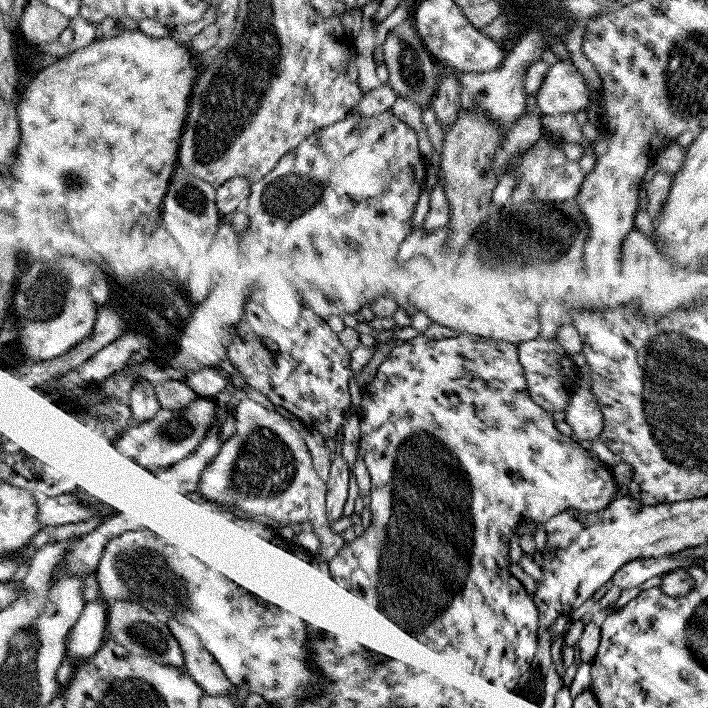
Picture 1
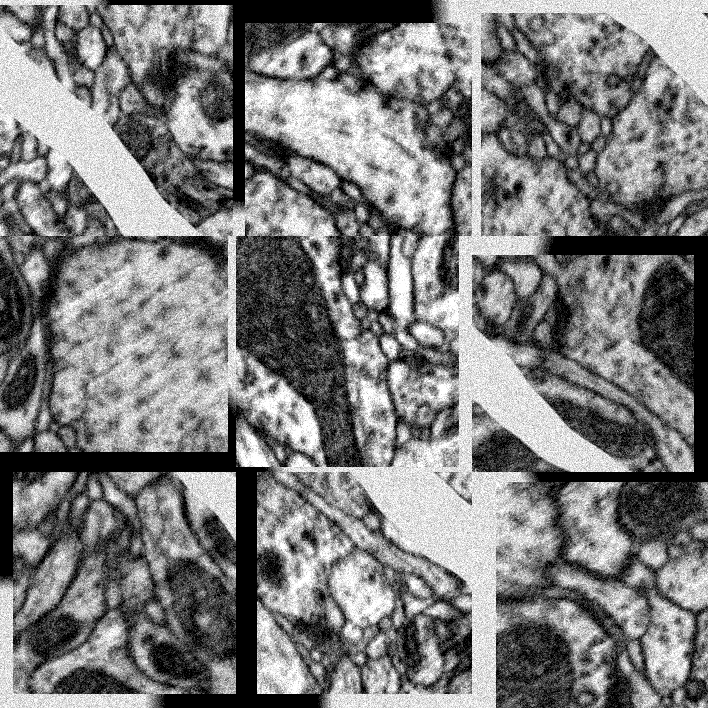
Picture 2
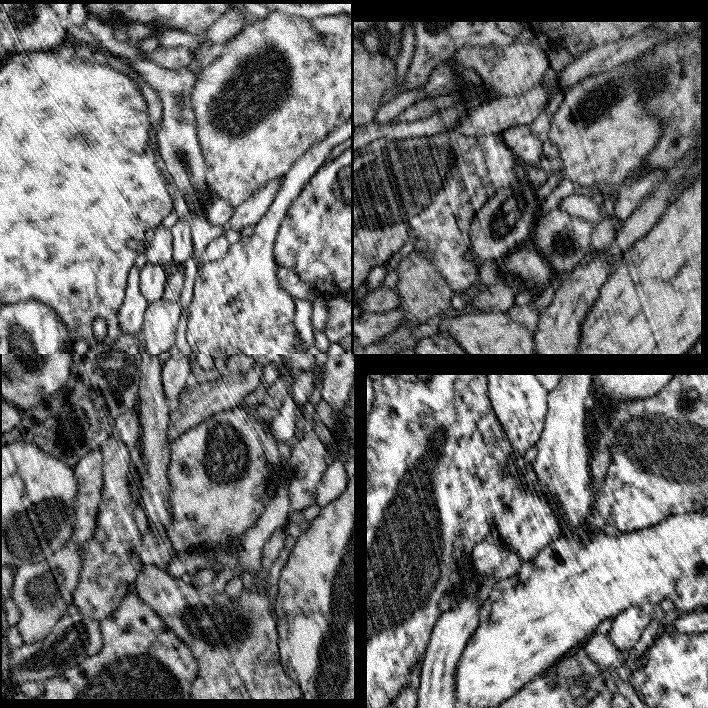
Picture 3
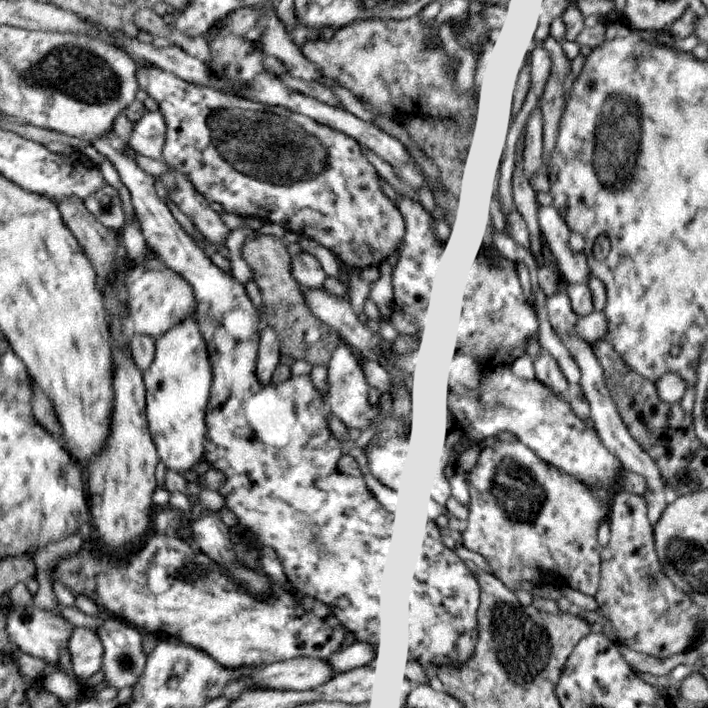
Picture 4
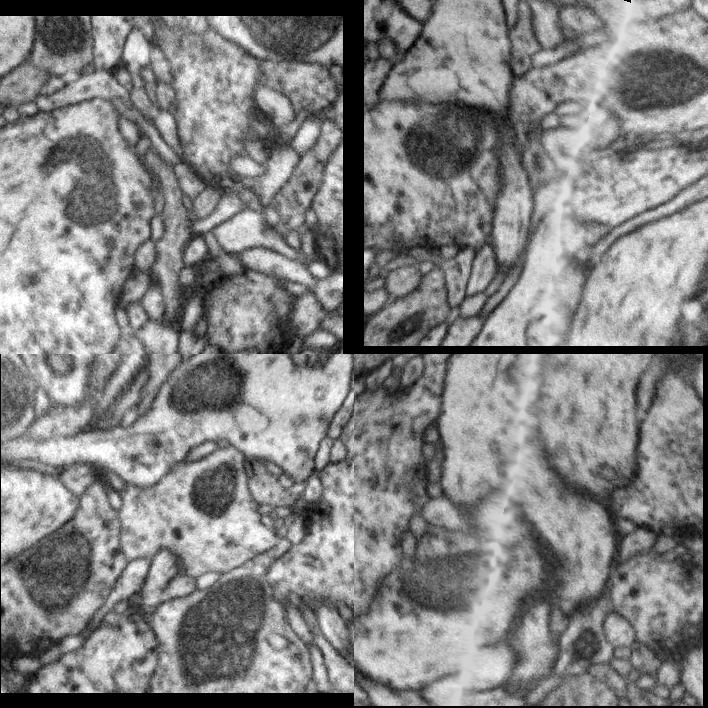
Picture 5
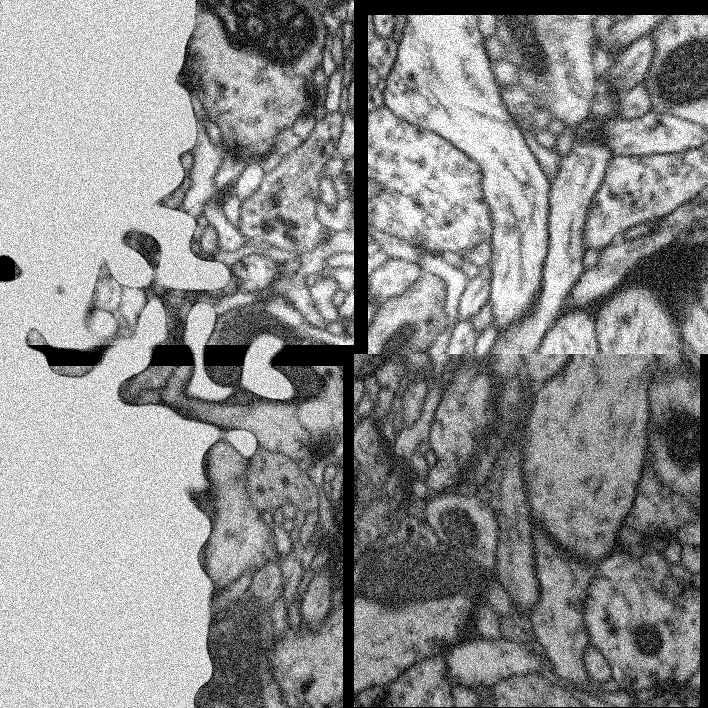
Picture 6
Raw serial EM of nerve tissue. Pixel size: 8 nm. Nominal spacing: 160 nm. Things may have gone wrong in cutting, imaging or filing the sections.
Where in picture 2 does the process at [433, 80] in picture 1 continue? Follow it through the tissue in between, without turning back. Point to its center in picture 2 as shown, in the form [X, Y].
[525, 317]

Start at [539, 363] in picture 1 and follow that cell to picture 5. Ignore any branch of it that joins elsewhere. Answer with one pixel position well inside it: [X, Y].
[478, 402]

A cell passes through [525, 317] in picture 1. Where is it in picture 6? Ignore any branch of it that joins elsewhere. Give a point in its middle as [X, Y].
[567, 353]

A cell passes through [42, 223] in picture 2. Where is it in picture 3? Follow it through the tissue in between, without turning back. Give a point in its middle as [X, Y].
[175, 374]

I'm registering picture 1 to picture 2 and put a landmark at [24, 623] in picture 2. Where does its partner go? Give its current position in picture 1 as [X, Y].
[195, 642]

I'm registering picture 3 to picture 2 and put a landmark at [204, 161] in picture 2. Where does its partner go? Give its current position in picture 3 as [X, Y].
[49, 386]

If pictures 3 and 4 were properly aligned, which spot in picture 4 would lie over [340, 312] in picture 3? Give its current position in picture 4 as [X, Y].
[333, 304]

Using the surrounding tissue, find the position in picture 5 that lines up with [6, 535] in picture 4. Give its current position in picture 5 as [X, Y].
[689, 518]

